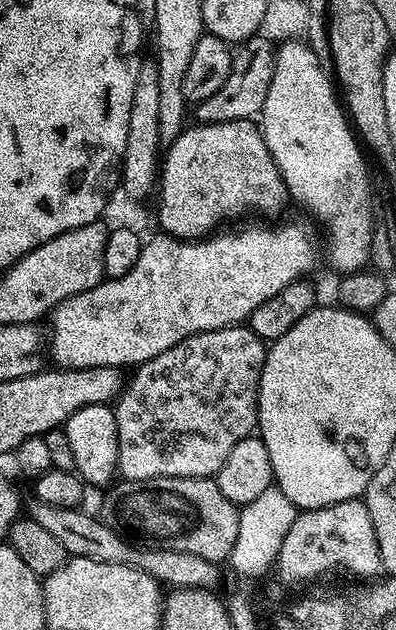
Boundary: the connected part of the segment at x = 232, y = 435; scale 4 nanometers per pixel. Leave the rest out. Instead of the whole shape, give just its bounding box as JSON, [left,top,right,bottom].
[114,326,266,480]

